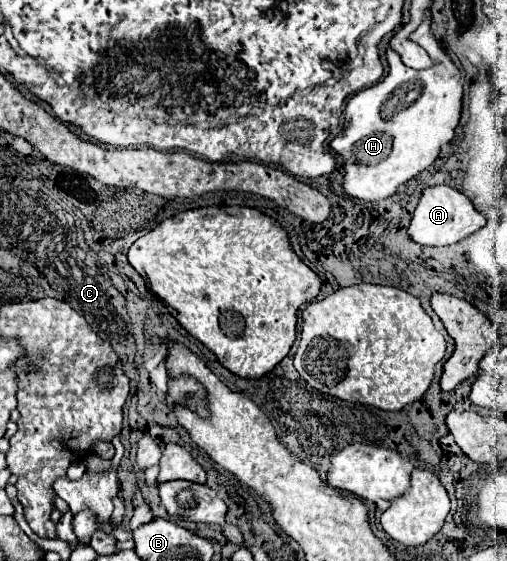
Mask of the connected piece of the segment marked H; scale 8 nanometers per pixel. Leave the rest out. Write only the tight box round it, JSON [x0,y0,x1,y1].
[330,16,460,202]

